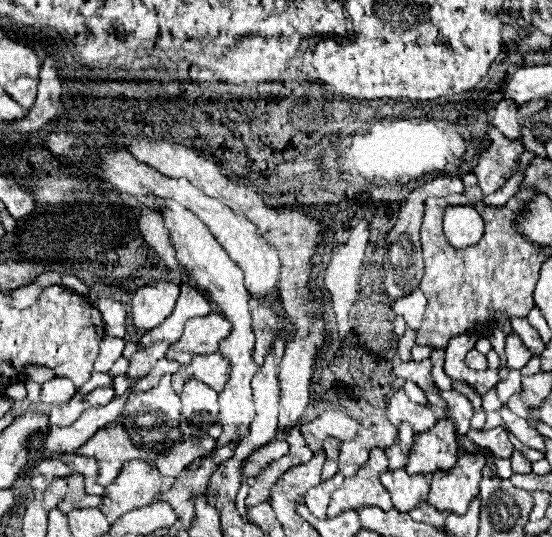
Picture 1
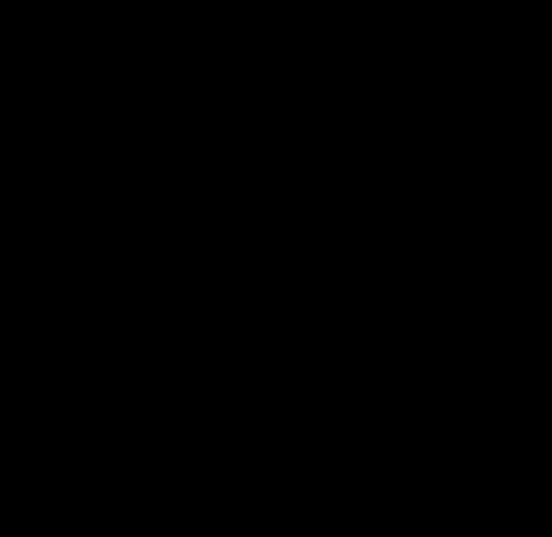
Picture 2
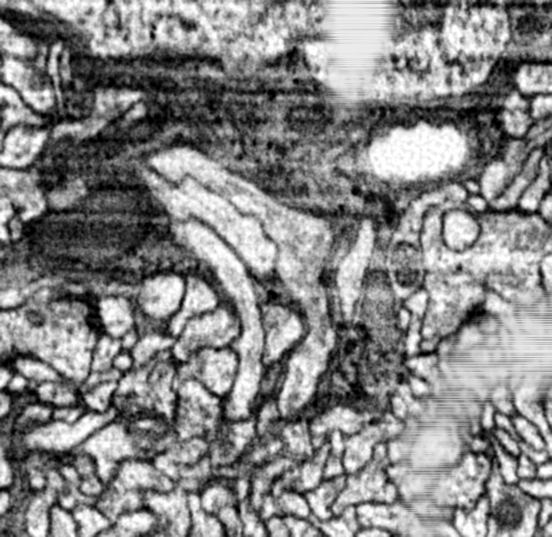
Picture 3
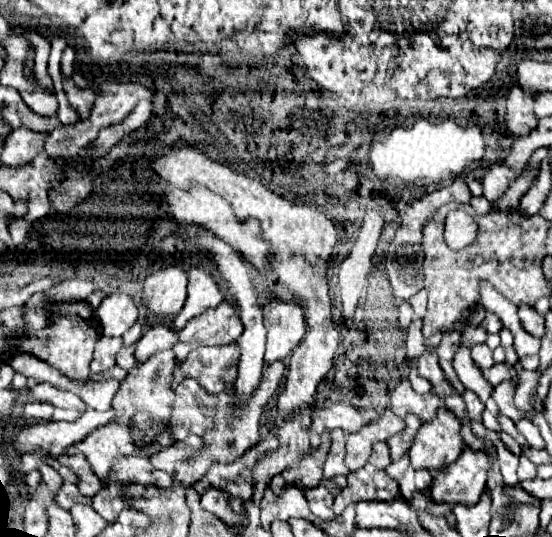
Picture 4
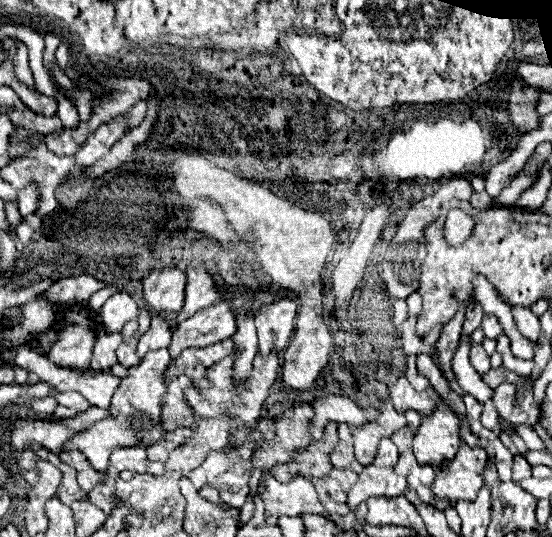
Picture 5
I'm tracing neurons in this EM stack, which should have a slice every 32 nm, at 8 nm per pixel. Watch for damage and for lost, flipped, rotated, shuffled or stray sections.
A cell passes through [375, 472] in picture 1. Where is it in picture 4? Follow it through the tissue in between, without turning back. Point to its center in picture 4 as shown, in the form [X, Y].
[370, 484]

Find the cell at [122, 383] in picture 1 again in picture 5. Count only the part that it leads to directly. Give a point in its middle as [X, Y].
[137, 406]

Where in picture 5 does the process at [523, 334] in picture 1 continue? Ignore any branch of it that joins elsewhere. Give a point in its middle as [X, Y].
[529, 326]

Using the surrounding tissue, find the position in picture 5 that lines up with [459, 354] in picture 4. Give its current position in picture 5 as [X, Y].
[454, 357]

